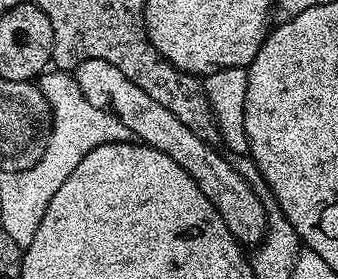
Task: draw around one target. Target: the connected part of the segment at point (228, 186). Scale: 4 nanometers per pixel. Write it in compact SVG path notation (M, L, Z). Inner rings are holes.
M101 59L82 61L74 69L74 78L78 89L82 91L82 97L86 97L90 105L98 105L98 109L114 113L131 129L139 142L158 149L166 153L166 157L178 161L178 165L182 165L182 169L186 169L186 173L194 177L198 189L206 193L210 205L218 209L222 221L226 221L230 233L239 243L245 248L252 249L263 241L268 228L266 209L262 209L260 198L250 189L250 185L238 173L238 169L230 165L227 154L219 155L213 144L207 143L205 139L186 129L186 125L182 125L182 121L178 121L178 117L174 117L170 109L158 105L158 101L154 101L150 93L142 93L142 89L138 89L138 85L134 85L130 77L122 73L122 69L106 61Z

